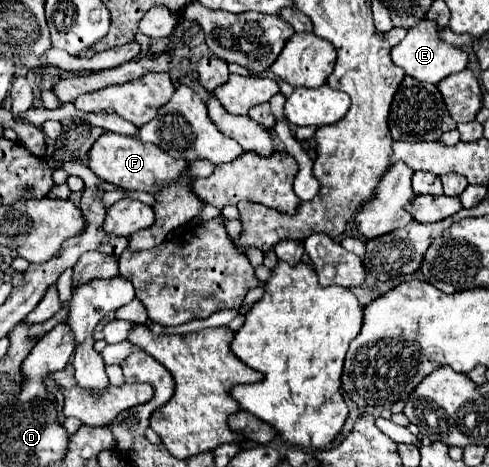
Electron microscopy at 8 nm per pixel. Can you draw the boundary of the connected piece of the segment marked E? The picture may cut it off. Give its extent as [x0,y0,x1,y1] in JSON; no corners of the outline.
[391,20,467,84]

